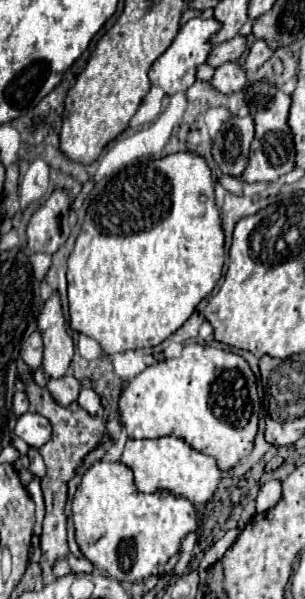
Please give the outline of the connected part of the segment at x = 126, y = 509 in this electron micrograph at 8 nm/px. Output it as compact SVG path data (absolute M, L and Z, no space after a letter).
M96 461L92 463L74 493L72 501L72 521L76 527L76 543L84 557L100 571L106 571L116 581L130 581L138 583L148 579L150 575L160 575L172 555L180 551L182 539L196 531L196 509L188 499L174 497L168 491L158 493L140 493L134 485L132 469L124 463L110 463L110 461Z

